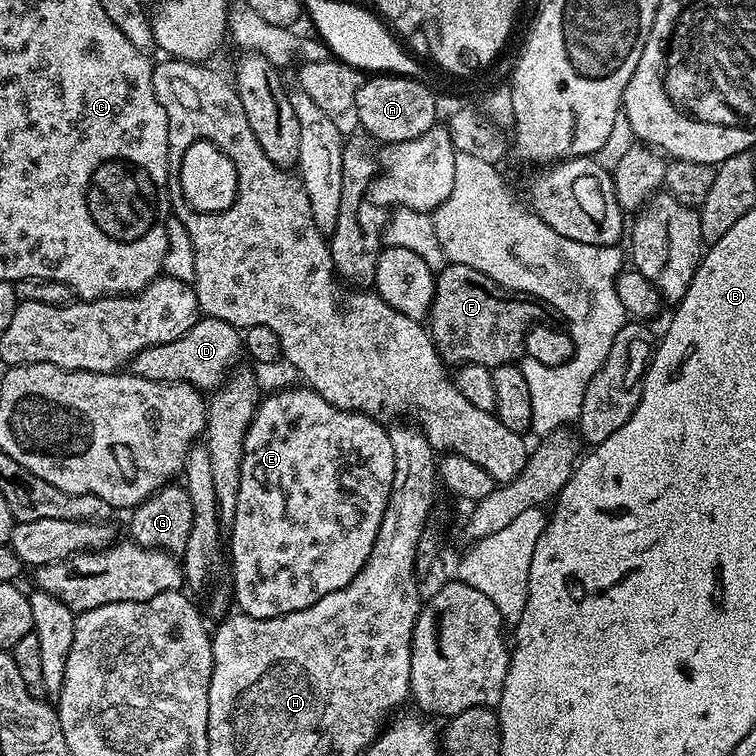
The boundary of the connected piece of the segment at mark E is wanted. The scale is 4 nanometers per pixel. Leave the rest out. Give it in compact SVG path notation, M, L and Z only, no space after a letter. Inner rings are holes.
M307 386L301 388L292 388L289 392L276 392L273 396L265 395L259 406L256 408L254 418L250 422L250 426L246 430L246 438L244 439L244 453L242 454L242 482L238 482L238 510L234 514L234 522L230 529L232 535L232 548L230 544L230 560L232 556L232 588L230 587L231 595L234 597L234 604L236 604L243 615L250 618L274 618L275 616L285 616L294 610L306 610L306 606L310 606L314 602L318 602L318 598L322 598L326 594L330 594L334 590L344 588L352 579L360 573L362 566L370 558L370 550L374 546L374 538L378 534L378 526L382 522L382 514L386 510L386 502L390 498L390 490L394 482L394 446L390 446L390 438L388 437L388 428L385 427L379 419L371 416L364 416L360 412L347 412L341 408L335 408L330 402L326 402L326 398L322 398L316 392L312 391ZM300 480L304 483L304 488L308 493L305 494L304 512L300 509Z

